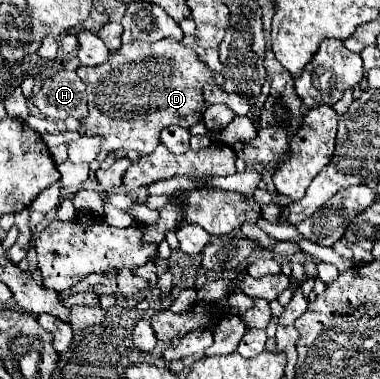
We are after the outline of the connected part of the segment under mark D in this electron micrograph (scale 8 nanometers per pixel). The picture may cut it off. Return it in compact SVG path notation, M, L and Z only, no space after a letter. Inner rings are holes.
M163 38L153 44L139 42L139 40L129 46L123 44L119 52L109 54L109 60L105 64L95 66L95 68L81 66L77 70L77 74L85 82L87 94L89 94L89 114L83 120L85 130L89 136L103 138L103 144L101 144L101 150L97 156L99 162L103 162L107 158L107 154L111 154L115 150L127 150L127 152L135 150L141 156L151 154L155 150L155 146L159 144L161 132L167 126L179 124L183 128L189 128L195 122L199 122L205 112L203 86L215 84L213 72L207 68L207 64L203 64L199 60L199 56L195 56L195 52L191 52L191 48L185 48L181 42L171 40L171 38Z

